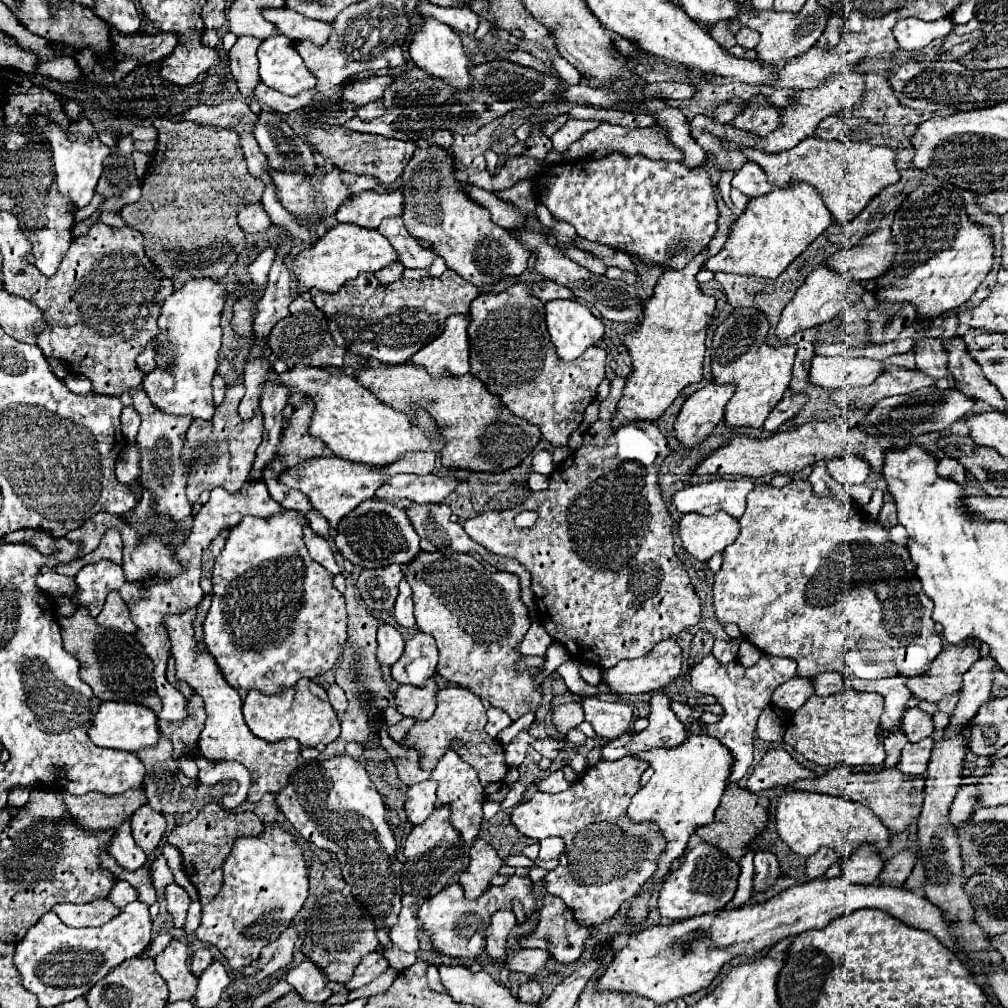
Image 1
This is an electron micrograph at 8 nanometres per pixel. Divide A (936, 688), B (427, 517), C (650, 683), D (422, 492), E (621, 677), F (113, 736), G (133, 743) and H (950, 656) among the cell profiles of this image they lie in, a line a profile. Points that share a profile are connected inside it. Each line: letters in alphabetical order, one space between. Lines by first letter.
A H
B
C E
D
F G

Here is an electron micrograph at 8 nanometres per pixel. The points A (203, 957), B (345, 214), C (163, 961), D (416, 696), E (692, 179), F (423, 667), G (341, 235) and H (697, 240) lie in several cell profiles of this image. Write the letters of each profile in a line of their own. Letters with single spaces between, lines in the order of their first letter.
A
B
C
D
E H
F
G

